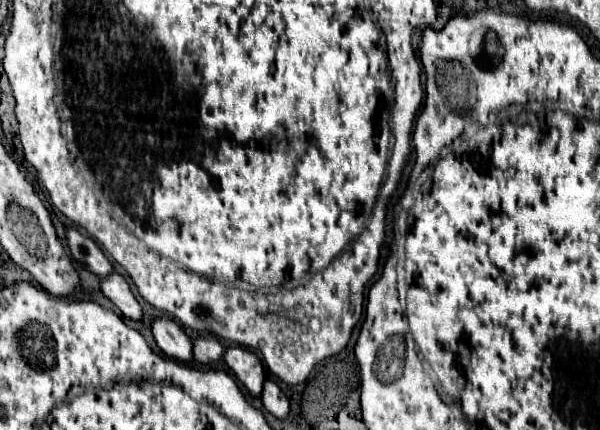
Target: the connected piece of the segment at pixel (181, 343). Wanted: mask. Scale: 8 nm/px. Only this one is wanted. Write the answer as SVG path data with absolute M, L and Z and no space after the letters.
M156 318L152 322L152 334L158 344L158 348L176 360L190 362L192 350L190 350L190 338L184 334L184 330L170 318Z

